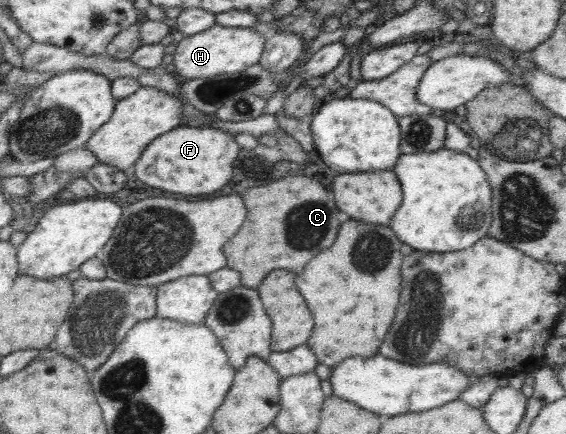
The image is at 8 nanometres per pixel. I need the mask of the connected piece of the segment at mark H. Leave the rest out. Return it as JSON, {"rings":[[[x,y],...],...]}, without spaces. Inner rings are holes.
{"rings":[[[217,24],[200,34],[186,36],[173,53],[173,62],[181,79],[194,80],[222,74],[236,74],[261,62],[264,53],[267,52],[268,39],[269,36],[255,32],[250,27],[232,28]]]}

